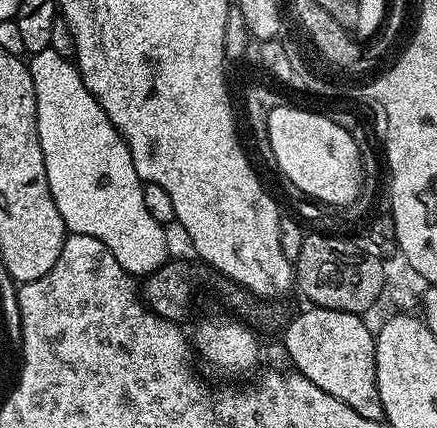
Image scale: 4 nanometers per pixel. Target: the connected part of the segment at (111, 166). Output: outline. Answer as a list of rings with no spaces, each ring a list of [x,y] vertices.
[[[53,48],[44,50],[32,55],[27,62],[35,88],[39,144],[43,148],[43,164],[47,168],[47,184],[51,188],[55,208],[59,208],[59,216],[63,216],[63,224],[69,234],[95,236],[95,240],[103,240],[128,274],[144,276],[155,272],[162,262],[168,262],[171,258],[166,227],[160,226],[143,205],[143,183],[135,172],[135,164],[123,136],[99,100],[95,100],[83,84],[76,65],[55,51]]]

